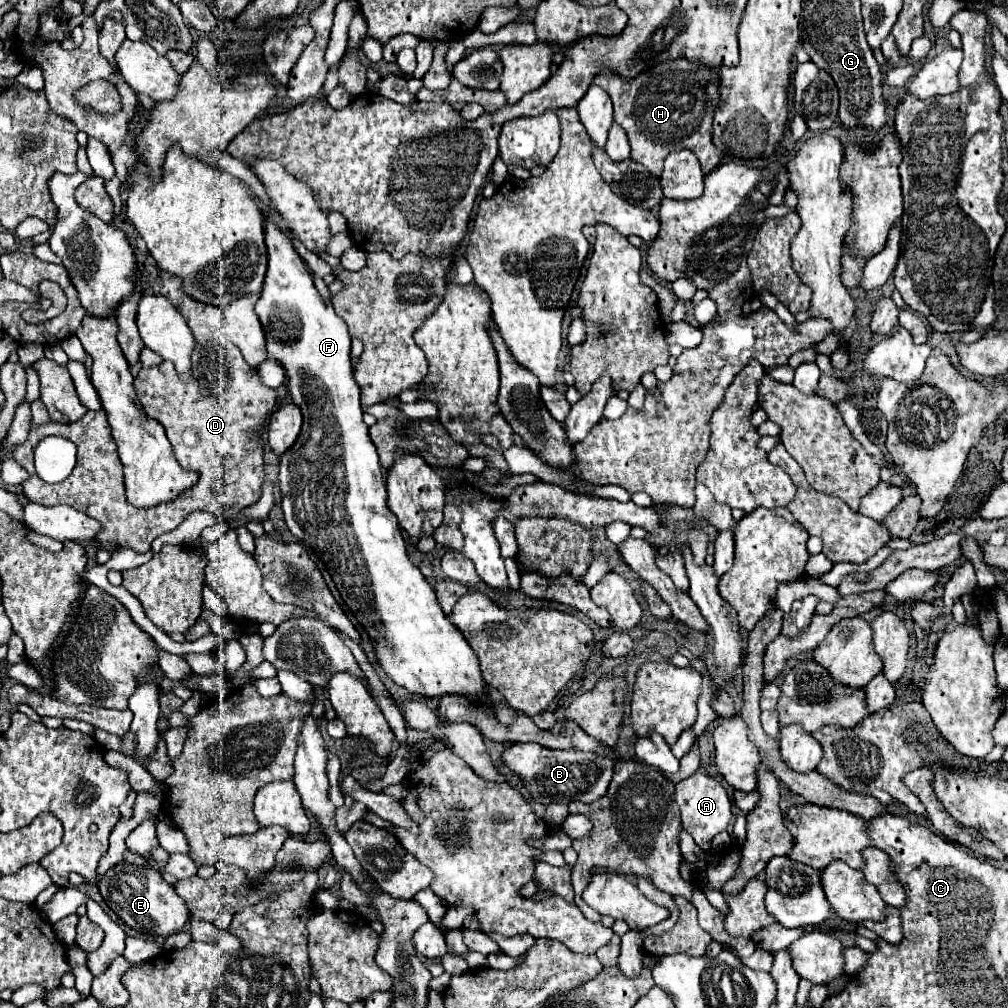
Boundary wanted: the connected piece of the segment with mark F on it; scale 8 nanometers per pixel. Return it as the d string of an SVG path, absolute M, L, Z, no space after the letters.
M266 218L264 222L264 236L266 236L266 248L268 248L268 270L266 270L266 278L264 278L264 288L262 288L262 296L260 300L256 302L256 314L264 326L264 334L266 334L266 342L268 342L268 358L270 360L278 360L284 364L286 368L286 376L288 376L288 390L290 390L290 396L294 400L294 404L302 410L302 416L304 416L304 426L302 426L302 432L296 440L296 444L280 458L280 488L282 488L282 510L286 514L284 522L288 526L288 530L292 532L292 536L300 538L302 544L310 546L318 558L324 562L326 570L330 572L344 604L348 606L348 610L354 614L356 622L368 632L370 640L372 640L372 648L374 648L374 654L376 654L376 660L378 664L384 668L384 672L388 674L388 678L392 678L394 684L406 688L408 692L412 694L418 694L418 696L428 696L428 698L442 698L446 694L460 694L460 696L466 696L470 698L472 702L480 702L480 704L488 704L488 696L486 696L486 682L482 678L482 672L480 672L480 662L478 662L478 656L474 654L474 650L468 646L468 642L464 640L462 632L458 628L454 628L454 624L442 614L442 608L438 606L438 600L436 600L436 594L434 594L434 588L430 586L430 582L420 574L420 570L408 560L406 556L406 544L404 544L404 538L400 534L400 528L398 528L398 520L394 518L394 514L390 512L388 508L388 496L386 496L386 482L384 482L384 470L380 466L380 460L378 460L378 454L376 454L376 446L372 444L370 436L368 436L368 426L362 422L362 406L360 406L360 390L358 390L358 384L354 380L354 374L352 374L352 360L350 360L350 334L348 334L348 326L342 318L336 316L336 312L332 310L332 304L330 300L324 300L314 282L312 282L312 274L306 266L306 262L298 256L298 252L294 250L288 234L272 220Z

